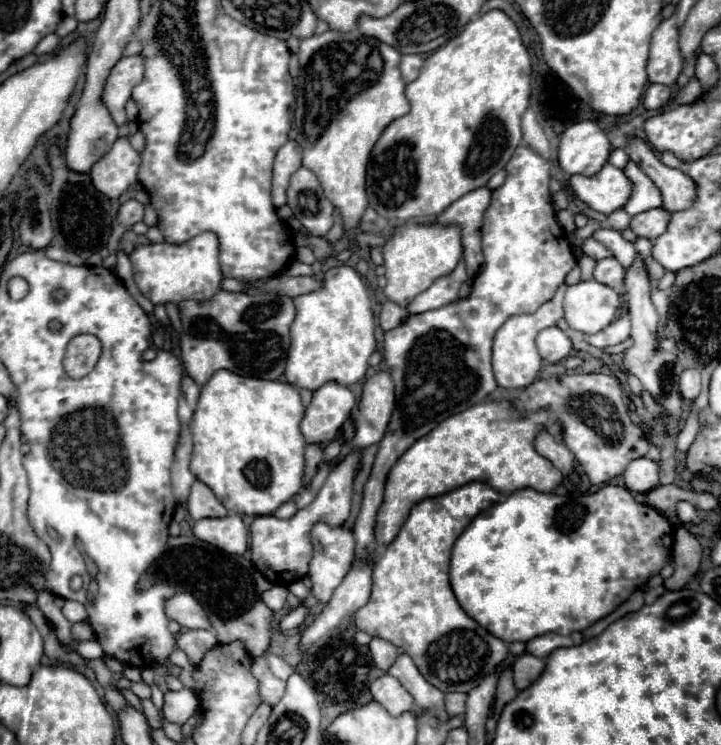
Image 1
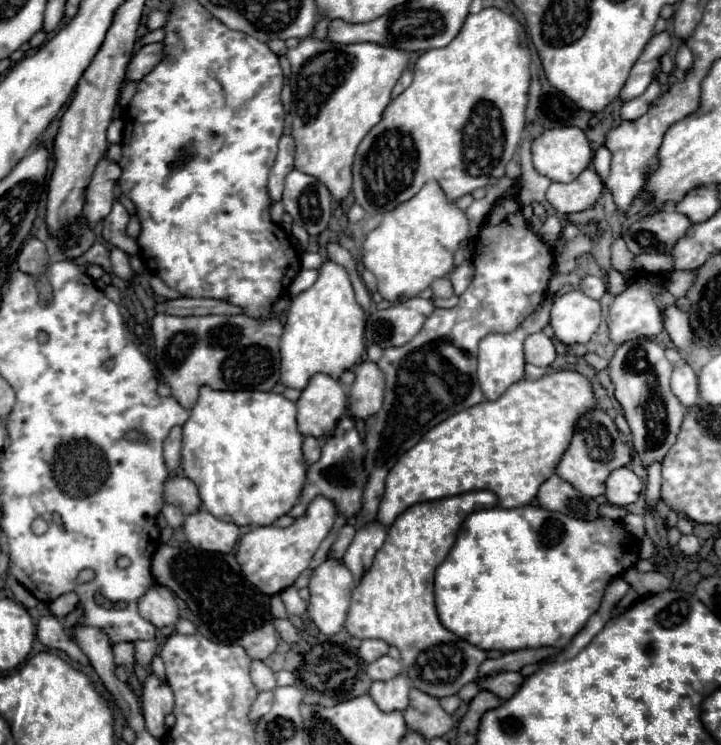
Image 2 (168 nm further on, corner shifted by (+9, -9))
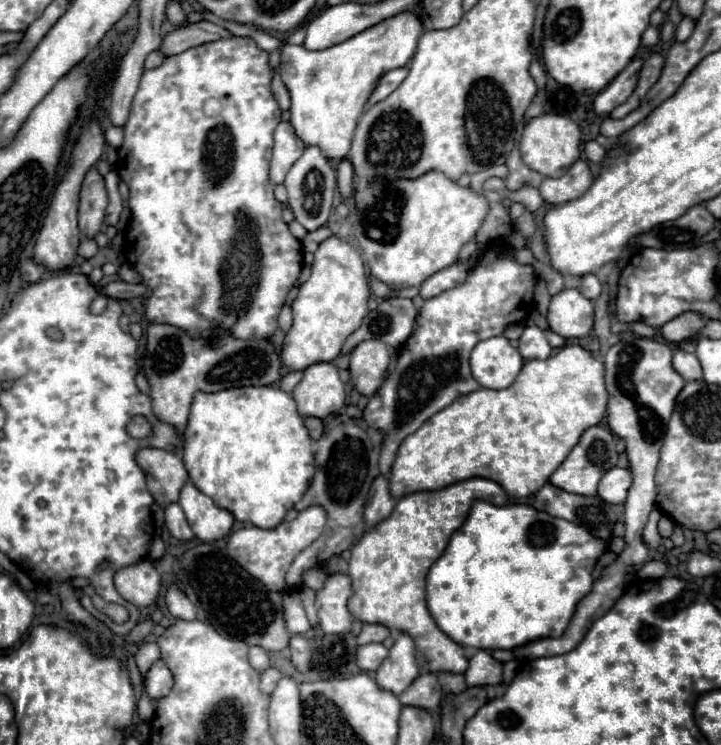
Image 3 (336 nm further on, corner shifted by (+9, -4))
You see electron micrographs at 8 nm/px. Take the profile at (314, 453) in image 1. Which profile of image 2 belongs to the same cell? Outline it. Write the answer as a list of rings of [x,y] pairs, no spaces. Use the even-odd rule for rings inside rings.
[[[305,438],[303,440],[303,456],[305,456],[305,462],[307,464],[313,464],[313,462],[319,460],[321,446],[319,446],[319,440],[317,438]]]

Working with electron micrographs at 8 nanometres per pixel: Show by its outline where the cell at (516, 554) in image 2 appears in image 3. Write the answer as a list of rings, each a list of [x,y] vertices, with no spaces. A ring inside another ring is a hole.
[[[475,501],[467,521],[451,535],[447,549],[431,565],[431,569],[427,573],[427,607],[429,607],[429,613],[433,615],[437,627],[447,637],[451,637],[455,643],[459,643],[461,647],[495,651],[495,649],[515,649],[515,647],[527,645],[527,643],[543,639],[543,637],[561,637],[561,633],[569,625],[569,617],[573,615],[573,605],[577,605],[577,601],[581,597],[585,597],[585,593],[589,593],[589,589],[593,587],[593,575],[591,573],[593,573],[593,567],[595,567],[597,559],[601,557],[601,553],[605,549],[607,549],[607,545],[603,541],[597,541],[595,537],[589,537],[589,533],[585,533],[585,529],[581,529],[579,525],[573,525],[571,521],[565,521],[565,519],[551,517],[549,513],[541,513],[535,507],[515,505],[515,503],[497,507],[497,505],[487,503],[487,501]]]

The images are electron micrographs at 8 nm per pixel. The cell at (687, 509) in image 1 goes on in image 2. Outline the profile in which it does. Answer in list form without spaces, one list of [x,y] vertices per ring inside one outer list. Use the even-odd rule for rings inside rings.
[[[685,534],[685,536],[681,536],[681,540],[679,540],[679,550],[683,552],[683,554],[687,554],[687,556],[695,556],[697,552],[699,552],[699,548],[701,548],[701,544],[699,544],[699,540],[697,540],[697,536],[695,534]]]

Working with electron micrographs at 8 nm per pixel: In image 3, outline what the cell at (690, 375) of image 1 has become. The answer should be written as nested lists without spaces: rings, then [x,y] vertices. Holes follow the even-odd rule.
[[[675,349],[673,353],[673,367],[677,369],[677,373],[685,379],[685,381],[693,381],[693,379],[701,379],[701,363],[697,359],[695,353],[687,353],[681,349]]]

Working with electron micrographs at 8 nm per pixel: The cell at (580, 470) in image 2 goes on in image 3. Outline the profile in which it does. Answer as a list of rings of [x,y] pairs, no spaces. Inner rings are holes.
[[[595,425],[589,427],[579,443],[571,449],[571,453],[567,455],[567,459],[553,471],[553,475],[549,477],[549,483],[567,491],[567,493],[577,493],[577,495],[595,495],[597,493],[597,485],[599,479],[603,477],[605,471],[609,471],[611,467],[617,465],[619,453],[615,451],[615,441],[613,441],[613,433]]]

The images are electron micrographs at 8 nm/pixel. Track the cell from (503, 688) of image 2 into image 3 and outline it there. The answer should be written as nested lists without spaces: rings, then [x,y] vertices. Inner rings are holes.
[[[477,651],[469,659],[469,667],[465,671],[465,681],[469,687],[499,685],[501,679],[503,679],[503,667],[499,661],[491,657],[489,651]]]

